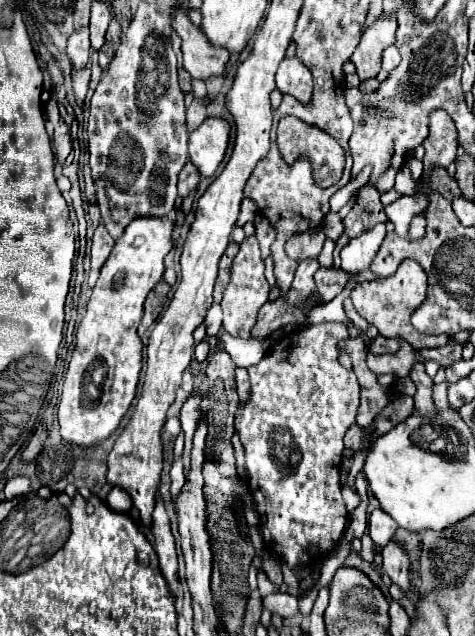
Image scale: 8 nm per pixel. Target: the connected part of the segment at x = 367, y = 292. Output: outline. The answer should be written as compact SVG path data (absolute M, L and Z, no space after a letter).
M403 260L397 272L389 278L379 278L373 282L361 282L351 290L351 302L355 310L369 322L373 324L381 336L385 338L403 338L409 342L417 352L425 348L441 348L449 344L447 334L421 334L411 326L411 314L423 304L427 296L427 274L415 260Z

